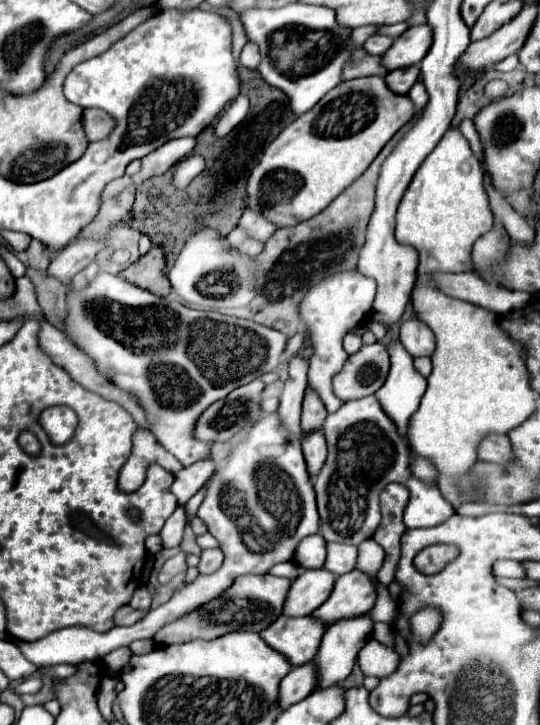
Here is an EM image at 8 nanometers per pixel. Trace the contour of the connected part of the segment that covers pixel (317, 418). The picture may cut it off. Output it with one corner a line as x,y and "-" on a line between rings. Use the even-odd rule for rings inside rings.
308,387
306,389
306,397
304,397
304,405
302,405
302,437
308,435
308,431
318,431
326,419
326,409
322,405
322,401
318,399
318,395

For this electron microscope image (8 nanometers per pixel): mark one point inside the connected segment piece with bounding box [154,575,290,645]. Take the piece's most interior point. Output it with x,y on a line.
254,601

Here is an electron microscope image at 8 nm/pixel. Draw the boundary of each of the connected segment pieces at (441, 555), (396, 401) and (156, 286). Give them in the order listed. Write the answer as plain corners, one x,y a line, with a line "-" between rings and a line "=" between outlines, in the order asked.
432,545
430,549
422,549
414,560
414,565
424,575
440,572
452,559
458,555
456,547
450,545
=
400,341
388,343
390,373
386,383
374,393
384,413
396,423
400,435
408,441
406,429
414,411
418,411
420,399
426,391
426,379
414,369
412,357
404,351
=
152,247
144,257
140,257
134,265
130,265
124,273
128,281
134,285
148,289
156,295
162,295
162,277
164,277
164,295
170,293
170,283
164,273
166,259
164,259
164,249
162,247

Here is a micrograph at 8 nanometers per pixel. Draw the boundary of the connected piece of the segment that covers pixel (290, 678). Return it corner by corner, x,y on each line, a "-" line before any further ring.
304,663
294,667
280,683
280,707
294,705
296,701
304,699
316,689
318,675
316,675
316,663

